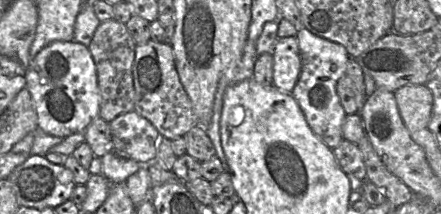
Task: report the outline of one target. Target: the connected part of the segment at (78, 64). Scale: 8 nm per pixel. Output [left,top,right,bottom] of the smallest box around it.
[25,41,99,136]

